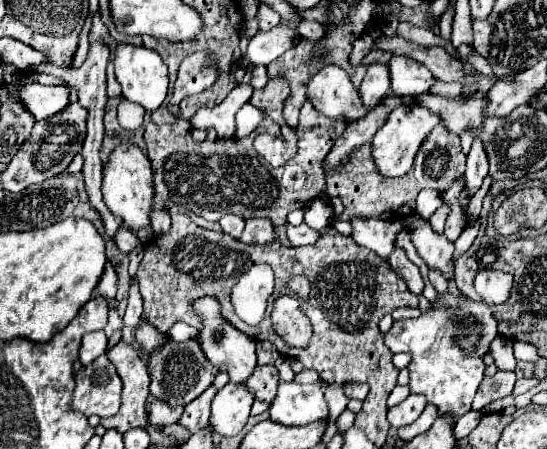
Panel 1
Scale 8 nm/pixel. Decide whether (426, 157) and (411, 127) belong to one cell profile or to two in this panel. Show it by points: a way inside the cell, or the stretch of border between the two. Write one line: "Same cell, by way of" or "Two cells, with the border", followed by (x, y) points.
Two cells, with the border (393, 178), (405, 176), (405, 174), (409, 173), (409, 170), (412, 170), (414, 159), (416, 158), (417, 152), (420, 150), (421, 144), (427, 138)

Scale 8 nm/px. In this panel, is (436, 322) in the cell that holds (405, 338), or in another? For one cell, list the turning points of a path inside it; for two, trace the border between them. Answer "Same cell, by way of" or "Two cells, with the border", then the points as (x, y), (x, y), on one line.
Same cell, by way of (420, 331)

